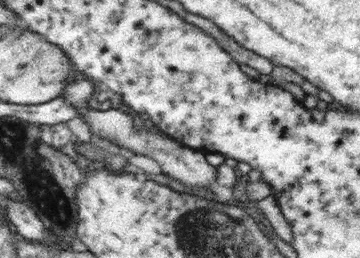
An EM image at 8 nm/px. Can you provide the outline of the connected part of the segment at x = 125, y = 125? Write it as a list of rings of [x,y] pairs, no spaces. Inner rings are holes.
[[[76,78],[64,86],[65,90],[63,90],[63,94],[60,96],[60,98],[67,99],[67,103],[71,103],[71,107],[77,109],[77,113],[81,115],[84,122],[89,124],[92,134],[112,140],[121,148],[129,148],[134,154],[143,154],[147,158],[153,158],[161,167],[161,174],[177,180],[185,186],[205,188],[210,187],[215,182],[217,167],[208,164],[204,151],[186,147],[181,142],[172,139],[169,135],[149,130],[146,126],[136,128],[133,117],[118,106],[108,108],[96,105],[94,100],[97,93],[97,85],[88,78]]]

